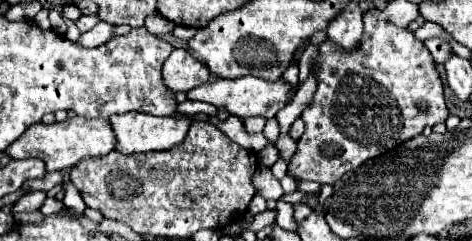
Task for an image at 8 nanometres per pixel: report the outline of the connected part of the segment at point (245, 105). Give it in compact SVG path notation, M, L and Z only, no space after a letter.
M211 76L207 84L201 84L187 92L187 100L199 100L199 102L213 104L215 108L225 108L231 116L237 116L243 120L249 116L273 118L289 102L289 98L291 98L291 88L283 78L277 82L267 82L255 76L243 76L235 80L223 80L223 78Z

